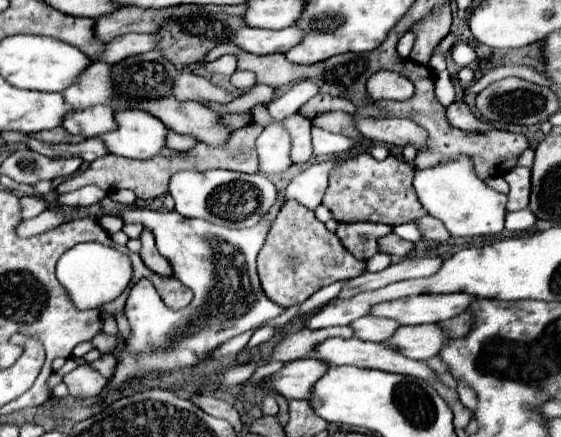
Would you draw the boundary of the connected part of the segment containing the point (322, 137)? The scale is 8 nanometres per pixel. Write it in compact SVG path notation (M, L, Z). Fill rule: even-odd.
M314 126L312 144L314 144L314 156L336 156L336 154L352 150L356 146L356 140L352 140L344 134L334 134L334 132Z

